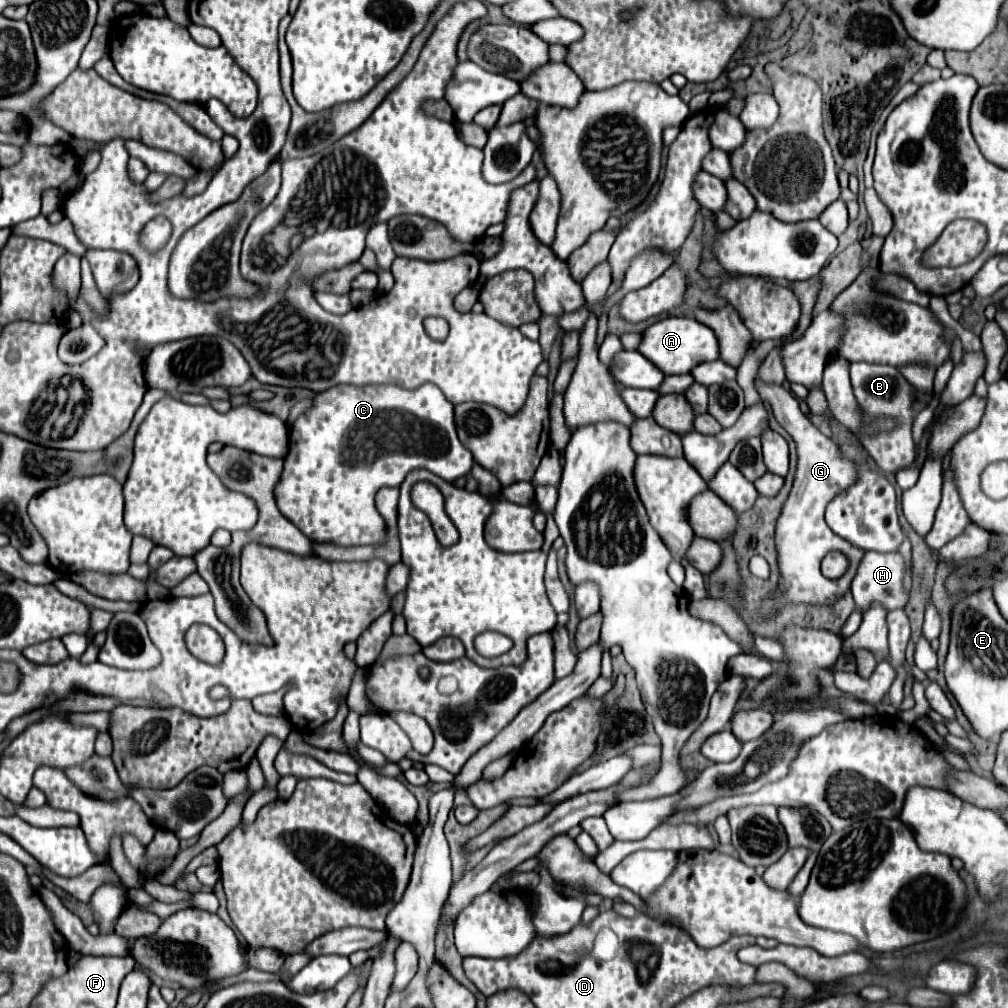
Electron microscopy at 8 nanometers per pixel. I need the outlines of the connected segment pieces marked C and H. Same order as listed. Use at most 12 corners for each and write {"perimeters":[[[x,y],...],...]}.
{"perimeters":[[[339,384],[273,496],[313,542],[387,538],[379,488],[473,456],[437,386]],[[865,552],[851,594],[873,602],[905,608],[907,564],[899,552]]]}

